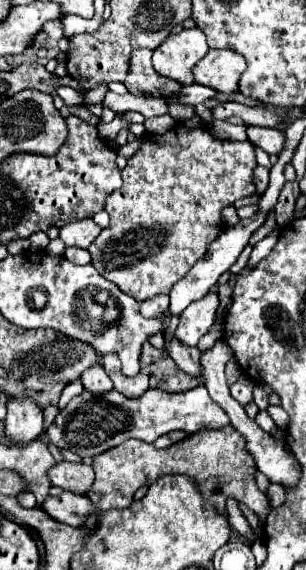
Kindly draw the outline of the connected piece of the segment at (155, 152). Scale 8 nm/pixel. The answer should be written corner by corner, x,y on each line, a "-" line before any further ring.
177,124
161,136
145,134
139,152
131,156
121,170
123,186
105,202
111,224
101,230
87,248
91,252
93,268
139,302
157,294
169,294
169,288
181,280
201,256
205,256
209,244
217,238
223,226
221,208
253,194
251,172
255,166
257,160
251,142
217,140
207,128
189,130

